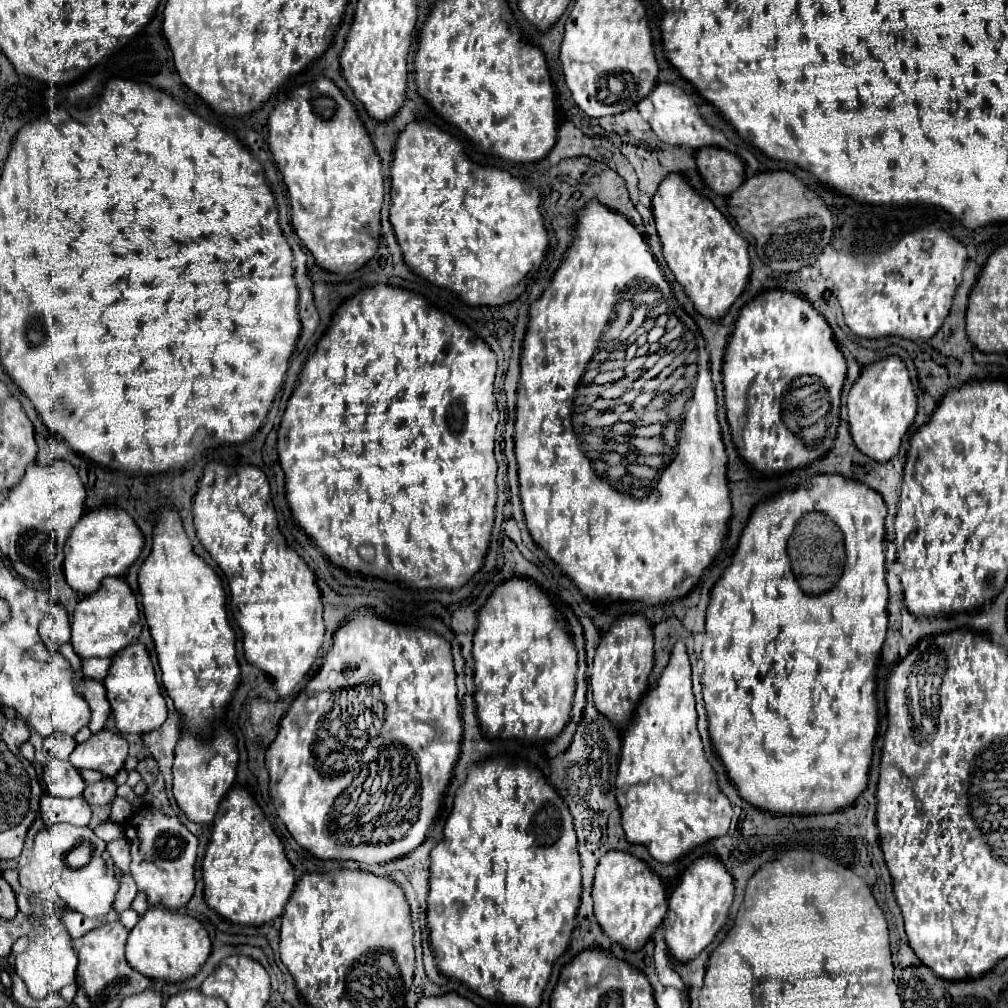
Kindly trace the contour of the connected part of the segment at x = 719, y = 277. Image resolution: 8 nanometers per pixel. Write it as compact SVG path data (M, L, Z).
M668 173L662 179L652 199L652 213L664 249L664 259L676 281L684 287L700 315L720 319L748 283L748 243L708 199L702 199L702 195L692 189L680 173Z

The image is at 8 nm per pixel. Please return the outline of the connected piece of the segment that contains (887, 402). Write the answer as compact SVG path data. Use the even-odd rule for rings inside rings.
M888 355L876 363L864 365L848 395L848 423L856 447L876 461L892 459L900 449L906 429L916 417L916 409L918 405L908 369L898 355Z

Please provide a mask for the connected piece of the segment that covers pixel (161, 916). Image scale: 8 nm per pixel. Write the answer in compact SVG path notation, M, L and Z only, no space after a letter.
M162 903L150 905L146 913L140 915L126 943L126 959L136 971L150 979L164 979L172 983L186 981L196 971L200 971L200 965L208 959L208 953L210 937L202 923L196 917L172 911Z

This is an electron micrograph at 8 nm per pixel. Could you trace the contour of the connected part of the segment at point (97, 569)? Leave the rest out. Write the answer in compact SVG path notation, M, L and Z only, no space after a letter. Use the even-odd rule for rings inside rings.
M98 507L86 511L74 525L64 557L64 575L68 585L78 593L94 593L104 577L120 577L138 559L142 551L142 535L132 517L118 507Z

